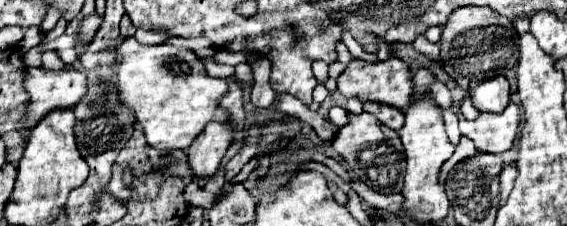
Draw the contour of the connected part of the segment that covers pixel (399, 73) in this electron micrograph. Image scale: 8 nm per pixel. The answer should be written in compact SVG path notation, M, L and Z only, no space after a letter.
M391 55L385 61L377 61L377 63L369 63L363 59L353 59L345 71L339 75L337 79L337 91L345 97L359 97L359 101L365 99L375 99L379 103L387 103L387 105L395 105L401 111L407 109L409 103L409 95L411 95L411 75L409 75L409 67L395 55Z

